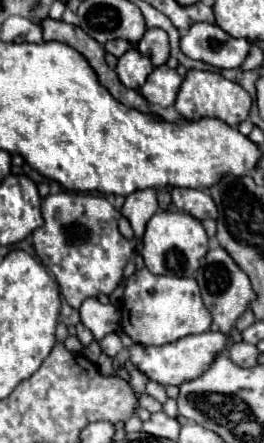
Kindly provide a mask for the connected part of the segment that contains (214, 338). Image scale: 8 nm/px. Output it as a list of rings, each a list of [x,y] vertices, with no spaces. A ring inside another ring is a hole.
[[[202,332],[202,334],[192,334],[186,338],[180,338],[178,342],[170,342],[164,346],[140,346],[134,344],[128,352],[130,352],[130,360],[134,362],[134,366],[144,372],[150,380],[166,386],[166,384],[174,384],[180,386],[182,382],[194,380],[200,374],[204,374],[210,368],[210,362],[214,362],[214,358],[224,352],[228,348],[230,342],[230,334],[222,334],[222,332]]]

